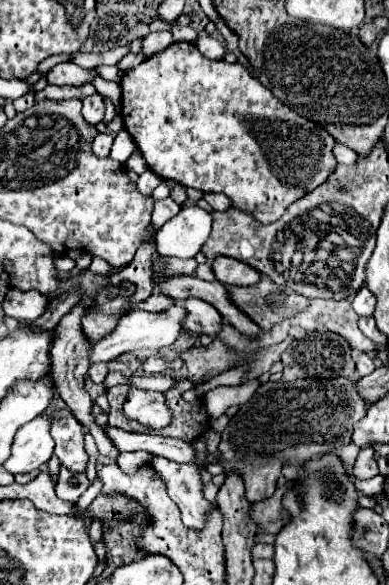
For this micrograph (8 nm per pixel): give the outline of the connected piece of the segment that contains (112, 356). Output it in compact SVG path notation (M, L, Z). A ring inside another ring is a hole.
M175 303L167 311L161 311L161 313L147 313L147 311L141 311L141 309L129 311L127 315L123 315L119 319L119 325L115 327L115 331L111 331L109 335L105 335L103 339L99 339L91 345L89 365L101 363L101 361L103 363L105 361L115 361L115 359L119 359L119 355L133 353L137 349L159 351L161 347L169 347L181 335L181 321L183 321L183 305L181 303Z

